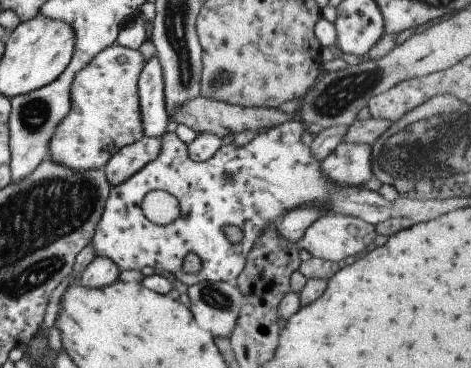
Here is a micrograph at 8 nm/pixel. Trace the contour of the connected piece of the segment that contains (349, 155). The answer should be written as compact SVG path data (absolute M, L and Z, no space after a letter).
M344 140L321 162L321 169L339 187L365 185L376 174L371 171L371 146Z

